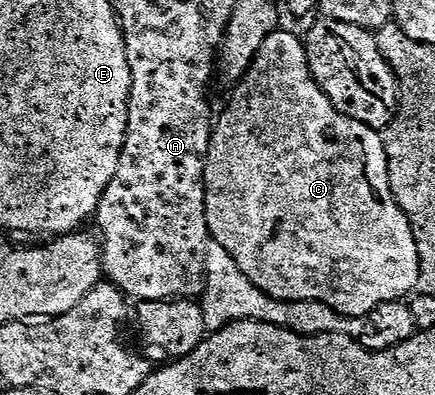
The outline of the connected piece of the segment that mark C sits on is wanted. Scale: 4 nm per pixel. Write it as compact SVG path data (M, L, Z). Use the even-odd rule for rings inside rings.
M274 31L265 38L265 42L261 44L260 51L257 52L256 58L249 67L249 72L236 82L237 90L233 93L233 98L229 101L229 106L221 113L221 118L216 118L213 126L213 135L209 139L209 154L205 157L205 214L207 215L207 227L209 228L209 236L219 247L223 247L227 251L227 255L231 255L231 259L235 259L235 263L239 267L239 271L243 271L243 275L247 275L249 282L257 289L261 289L269 297L275 298L277 301L312 301L318 306L333 309L337 313L344 313L346 317L365 316L375 310L383 303L391 303L392 301L400 301L408 298L410 294L417 289L417 279L419 277L419 251L415 243L415 235L413 229L409 226L409 220L404 211L399 207L399 203L393 198L393 192L389 186L389 160L385 154L385 143L382 134L376 129L367 127L363 123L359 123L355 119L351 119L347 115L343 115L339 111L335 111L335 107L327 99L327 95L323 95L323 91L315 83L315 79L309 70L307 63L307 55L305 54L305 46L300 36L296 37L293 33L281 33L282 31Z

